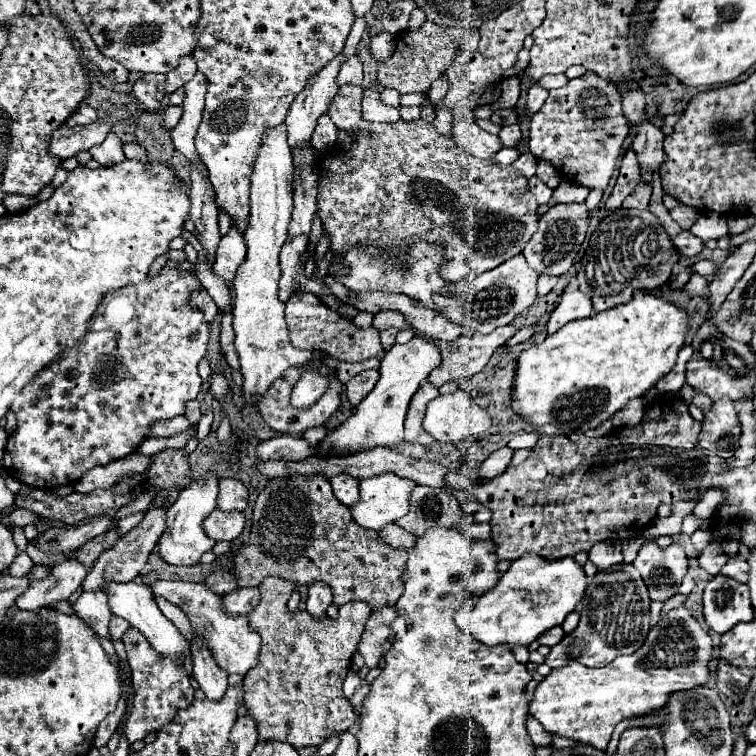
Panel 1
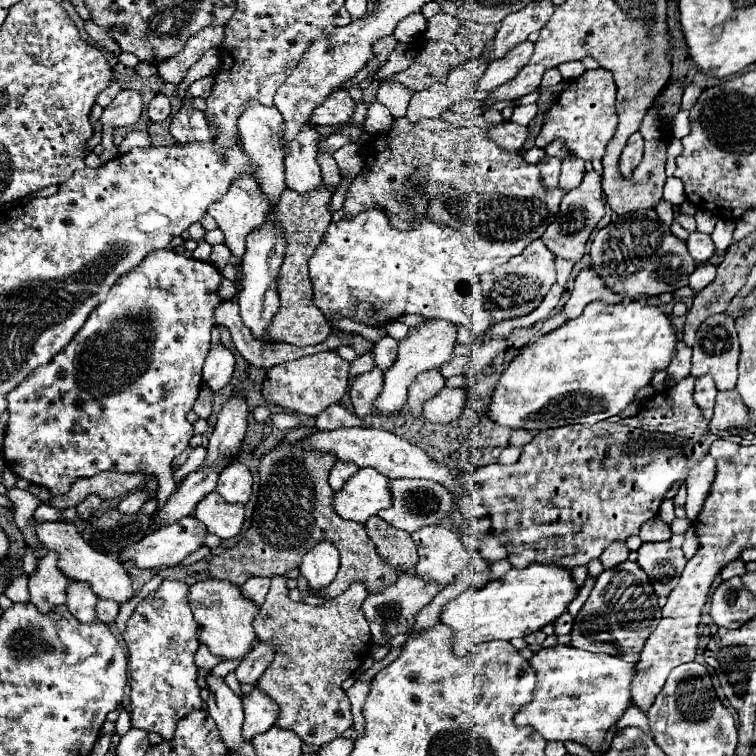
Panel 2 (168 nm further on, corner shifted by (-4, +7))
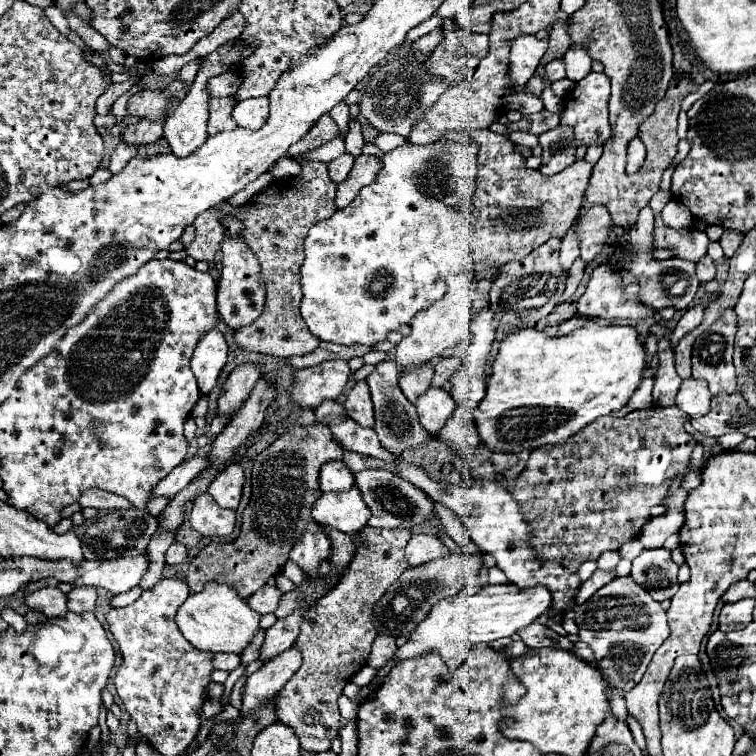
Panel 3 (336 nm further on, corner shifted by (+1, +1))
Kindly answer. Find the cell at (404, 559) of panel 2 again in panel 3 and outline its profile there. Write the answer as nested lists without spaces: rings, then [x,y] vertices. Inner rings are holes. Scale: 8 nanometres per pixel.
[[[363,526],[357,532],[361,546],[341,582],[325,594],[301,620],[301,632],[295,646],[301,650],[303,664],[293,678],[275,696],[277,722],[295,730],[303,750],[327,752],[331,740],[339,734],[339,708],[337,698],[349,678],[365,666],[375,640],[371,626],[371,606],[387,592],[387,588],[409,568],[403,550],[411,538],[409,530],[381,530]]]

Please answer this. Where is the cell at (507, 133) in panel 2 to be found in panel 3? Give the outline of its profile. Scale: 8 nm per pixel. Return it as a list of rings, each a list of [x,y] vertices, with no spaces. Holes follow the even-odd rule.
[[[511,132],[509,134],[509,140],[515,146],[527,146],[527,148],[535,148],[539,144],[539,136],[529,134],[529,132]]]

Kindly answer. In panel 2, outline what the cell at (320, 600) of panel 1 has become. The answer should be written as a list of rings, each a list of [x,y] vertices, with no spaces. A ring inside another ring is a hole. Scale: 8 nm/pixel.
[[[320,542],[308,550],[300,564],[300,574],[312,588],[326,588],[338,572],[338,552],[332,542]]]

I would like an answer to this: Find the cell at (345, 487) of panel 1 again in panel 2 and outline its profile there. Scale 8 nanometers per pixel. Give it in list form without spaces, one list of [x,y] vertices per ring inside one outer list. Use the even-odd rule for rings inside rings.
[[[336,460],[336,464],[332,466],[330,470],[330,478],[328,478],[328,484],[332,486],[332,490],[340,490],[344,486],[344,482],[354,476],[358,470],[356,464],[352,462],[342,462],[342,460]]]

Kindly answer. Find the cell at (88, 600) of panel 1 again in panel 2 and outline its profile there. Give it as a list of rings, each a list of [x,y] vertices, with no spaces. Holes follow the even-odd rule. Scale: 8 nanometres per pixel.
[[[70,582],[68,592],[66,592],[66,606],[70,614],[80,620],[80,622],[92,622],[96,620],[96,594],[90,590],[88,584],[84,582]]]

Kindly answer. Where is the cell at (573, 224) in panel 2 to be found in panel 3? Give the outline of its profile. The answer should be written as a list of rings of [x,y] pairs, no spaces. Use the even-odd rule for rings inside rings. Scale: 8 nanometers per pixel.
[[[603,204],[589,206],[589,208],[585,208],[585,212],[579,210],[571,228],[579,236],[581,260],[591,262],[601,252],[601,246],[605,244],[611,226],[613,226],[611,216]]]

